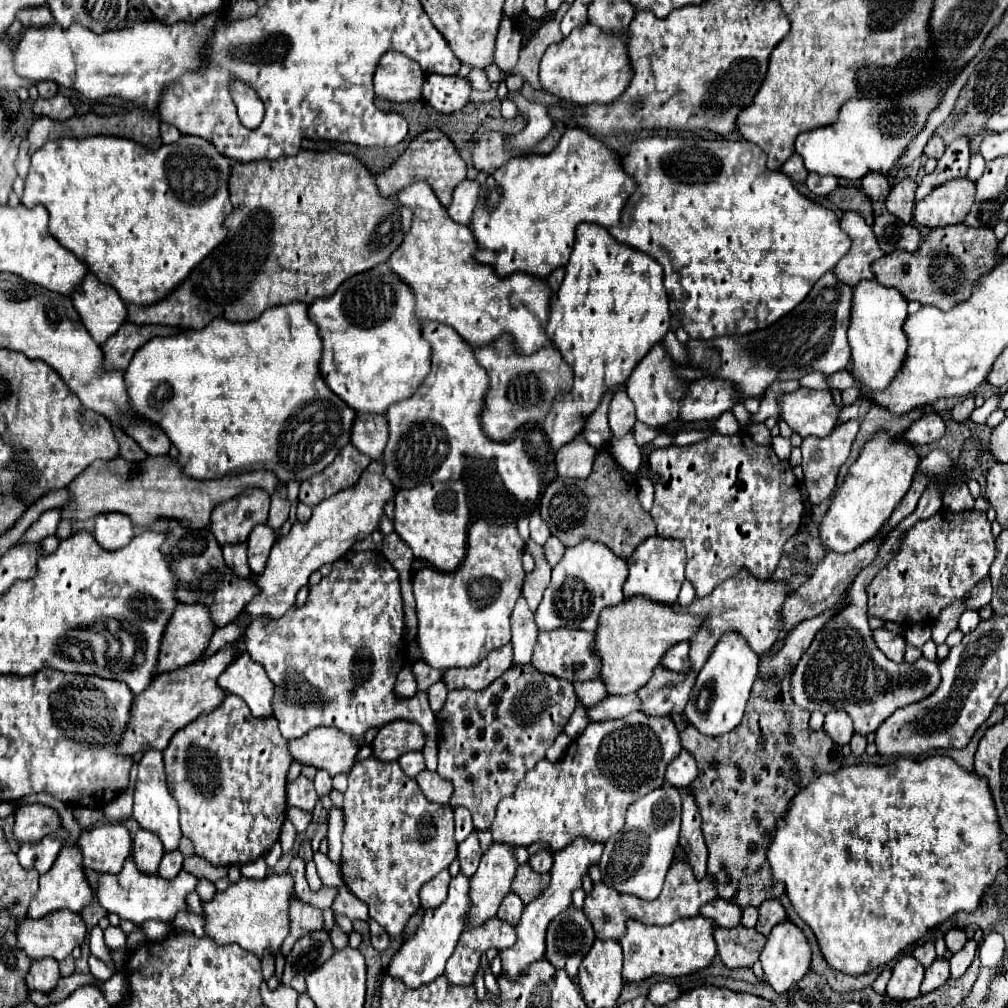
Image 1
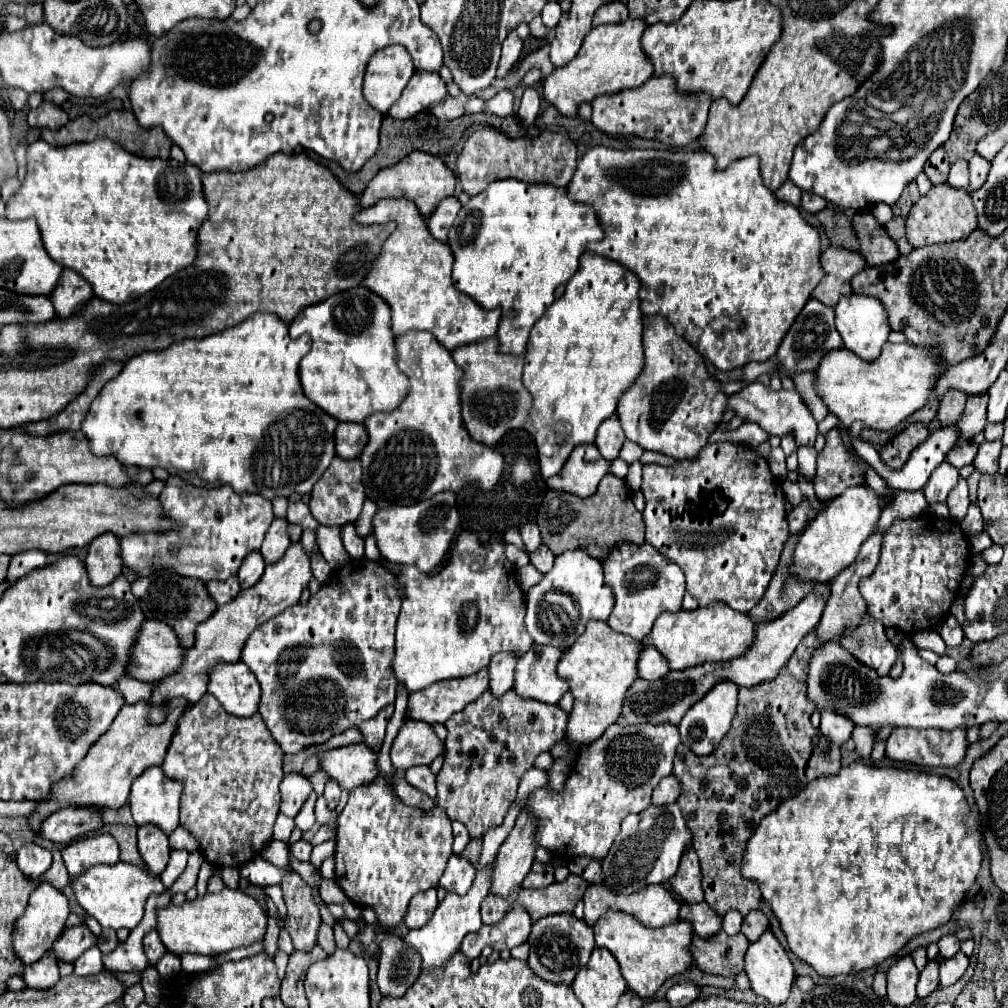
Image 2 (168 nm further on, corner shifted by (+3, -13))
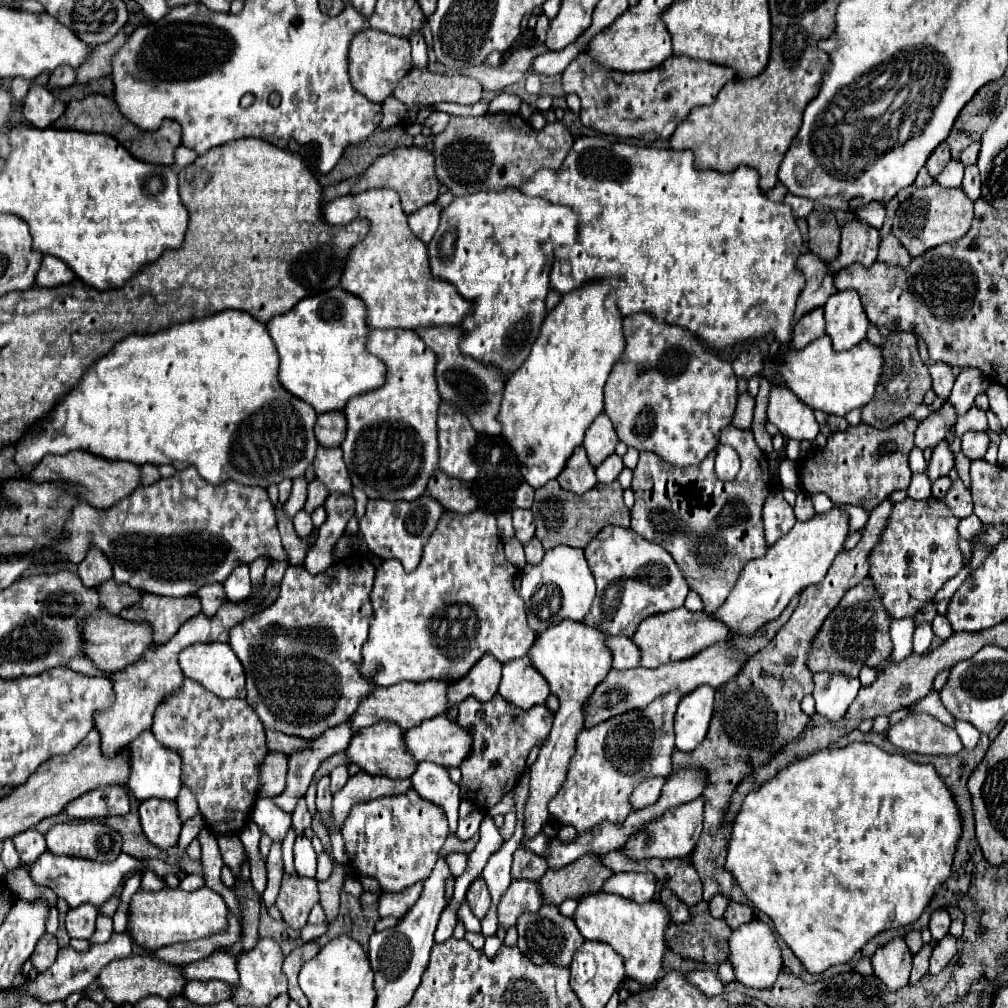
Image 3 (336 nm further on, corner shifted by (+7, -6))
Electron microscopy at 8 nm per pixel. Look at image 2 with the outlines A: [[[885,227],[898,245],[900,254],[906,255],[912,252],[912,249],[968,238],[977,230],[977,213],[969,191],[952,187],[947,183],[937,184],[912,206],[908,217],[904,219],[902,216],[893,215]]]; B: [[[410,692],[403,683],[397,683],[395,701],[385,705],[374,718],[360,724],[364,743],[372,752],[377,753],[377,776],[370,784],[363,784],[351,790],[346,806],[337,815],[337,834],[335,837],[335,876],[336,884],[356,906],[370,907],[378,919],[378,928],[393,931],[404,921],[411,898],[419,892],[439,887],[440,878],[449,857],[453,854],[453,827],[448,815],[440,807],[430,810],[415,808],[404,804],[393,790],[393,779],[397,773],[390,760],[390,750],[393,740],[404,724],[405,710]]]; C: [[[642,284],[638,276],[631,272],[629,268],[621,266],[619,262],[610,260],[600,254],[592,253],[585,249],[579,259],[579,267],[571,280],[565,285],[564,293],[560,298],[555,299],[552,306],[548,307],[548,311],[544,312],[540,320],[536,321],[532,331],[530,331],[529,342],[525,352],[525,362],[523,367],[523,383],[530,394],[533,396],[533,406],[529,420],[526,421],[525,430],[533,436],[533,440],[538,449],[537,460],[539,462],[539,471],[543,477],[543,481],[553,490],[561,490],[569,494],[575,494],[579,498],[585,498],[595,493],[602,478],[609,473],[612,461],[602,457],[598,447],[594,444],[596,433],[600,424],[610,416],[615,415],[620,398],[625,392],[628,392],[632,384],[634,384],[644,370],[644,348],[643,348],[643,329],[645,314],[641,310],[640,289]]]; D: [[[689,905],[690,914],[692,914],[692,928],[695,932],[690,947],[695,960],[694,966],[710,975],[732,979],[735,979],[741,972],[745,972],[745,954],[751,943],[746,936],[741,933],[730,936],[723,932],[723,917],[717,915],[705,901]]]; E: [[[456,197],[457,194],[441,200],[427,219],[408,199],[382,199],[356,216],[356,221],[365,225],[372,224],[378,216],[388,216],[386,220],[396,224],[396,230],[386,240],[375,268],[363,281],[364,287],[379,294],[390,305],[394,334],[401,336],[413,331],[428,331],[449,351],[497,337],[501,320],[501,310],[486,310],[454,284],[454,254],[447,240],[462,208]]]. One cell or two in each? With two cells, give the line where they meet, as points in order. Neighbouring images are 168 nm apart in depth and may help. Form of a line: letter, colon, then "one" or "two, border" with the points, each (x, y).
A: two, border (905, 219), (905, 237), (914, 248)
B: two, border (394, 703), (393, 713), (386, 724), (384, 737), (377, 753)
C: two, border (593, 443), (580, 443), (570, 453), (561, 468), (555, 474), (543, 480)
D: two, border (722, 931), (720, 930), (710, 937), (695, 935)
E: two, border (427, 219), (425, 223), (430, 232), (438, 239), (446, 242)

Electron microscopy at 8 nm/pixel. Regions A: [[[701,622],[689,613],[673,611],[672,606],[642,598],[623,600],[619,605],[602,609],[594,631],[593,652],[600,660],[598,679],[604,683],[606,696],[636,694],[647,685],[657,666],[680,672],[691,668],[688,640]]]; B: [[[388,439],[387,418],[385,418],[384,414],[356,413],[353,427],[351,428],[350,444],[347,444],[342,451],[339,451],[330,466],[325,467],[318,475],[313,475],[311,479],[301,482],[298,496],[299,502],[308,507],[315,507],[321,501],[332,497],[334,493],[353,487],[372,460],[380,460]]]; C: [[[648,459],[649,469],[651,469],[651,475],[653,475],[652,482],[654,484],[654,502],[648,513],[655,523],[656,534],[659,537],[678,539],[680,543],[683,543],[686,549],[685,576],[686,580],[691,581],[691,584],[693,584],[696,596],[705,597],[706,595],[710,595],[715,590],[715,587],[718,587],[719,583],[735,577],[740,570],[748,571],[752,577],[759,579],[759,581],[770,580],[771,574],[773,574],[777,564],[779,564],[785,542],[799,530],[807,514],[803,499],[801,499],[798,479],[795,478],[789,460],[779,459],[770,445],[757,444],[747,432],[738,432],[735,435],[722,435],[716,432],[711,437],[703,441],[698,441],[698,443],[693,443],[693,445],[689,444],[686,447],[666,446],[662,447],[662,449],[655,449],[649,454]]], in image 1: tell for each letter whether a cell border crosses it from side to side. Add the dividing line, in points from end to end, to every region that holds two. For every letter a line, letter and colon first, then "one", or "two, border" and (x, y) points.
A: two, border (687, 641), (676, 642), (671, 646), (660, 658), (660, 665)
B: two, border (350, 444), (361, 451), (372, 459)
C: one

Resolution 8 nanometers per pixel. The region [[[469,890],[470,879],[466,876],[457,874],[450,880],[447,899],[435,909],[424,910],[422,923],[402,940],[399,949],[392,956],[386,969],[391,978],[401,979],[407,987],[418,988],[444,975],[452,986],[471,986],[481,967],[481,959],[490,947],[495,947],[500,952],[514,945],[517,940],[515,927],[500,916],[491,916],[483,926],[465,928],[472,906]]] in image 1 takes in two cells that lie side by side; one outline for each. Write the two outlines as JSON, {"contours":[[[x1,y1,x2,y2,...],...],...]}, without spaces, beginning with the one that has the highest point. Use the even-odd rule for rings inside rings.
{"contours":[[[457,874,449,882,447,899,435,909,424,910,422,923,411,935,402,940,397,952,392,956,386,972,391,978,401,979,410,988,428,985,432,979,444,975,446,963,453,955,461,933,465,929,472,901,469,897,470,879]],[[491,916,483,926,465,928,459,938,453,955,446,963,444,976,452,986,471,986,475,974,481,967,481,959,490,947,499,952,512,947,517,940,517,932,511,923,500,916]]]}

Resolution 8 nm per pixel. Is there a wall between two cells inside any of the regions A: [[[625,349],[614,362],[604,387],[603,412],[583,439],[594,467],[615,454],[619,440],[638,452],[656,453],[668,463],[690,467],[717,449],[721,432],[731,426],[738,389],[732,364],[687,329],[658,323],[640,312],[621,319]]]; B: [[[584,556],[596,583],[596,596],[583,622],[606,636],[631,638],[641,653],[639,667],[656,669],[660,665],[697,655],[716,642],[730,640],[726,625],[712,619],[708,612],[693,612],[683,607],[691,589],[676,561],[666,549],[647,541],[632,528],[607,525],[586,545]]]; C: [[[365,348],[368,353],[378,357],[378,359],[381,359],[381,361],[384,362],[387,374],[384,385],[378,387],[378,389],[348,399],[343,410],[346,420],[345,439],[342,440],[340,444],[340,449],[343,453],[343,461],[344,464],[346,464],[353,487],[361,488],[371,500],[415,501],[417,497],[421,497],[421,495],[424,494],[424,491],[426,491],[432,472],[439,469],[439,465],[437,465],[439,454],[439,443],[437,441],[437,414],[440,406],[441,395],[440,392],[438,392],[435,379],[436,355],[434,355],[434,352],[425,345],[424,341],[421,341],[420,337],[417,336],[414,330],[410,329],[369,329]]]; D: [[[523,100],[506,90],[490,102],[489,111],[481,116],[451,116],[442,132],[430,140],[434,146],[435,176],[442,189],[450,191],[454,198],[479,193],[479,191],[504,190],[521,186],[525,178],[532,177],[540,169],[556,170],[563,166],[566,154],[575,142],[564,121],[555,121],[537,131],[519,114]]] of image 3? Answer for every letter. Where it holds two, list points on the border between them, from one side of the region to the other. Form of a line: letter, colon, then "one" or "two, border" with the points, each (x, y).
A: two, border (602, 412), (607, 416), (615, 431), (615, 435), (619, 439)
B: two, border (682, 606), (673, 608), (670, 611), (647, 616), (636, 627), (631, 634), (631, 638)
C: one
D: two, border (487, 113), (503, 112), (518, 113)

